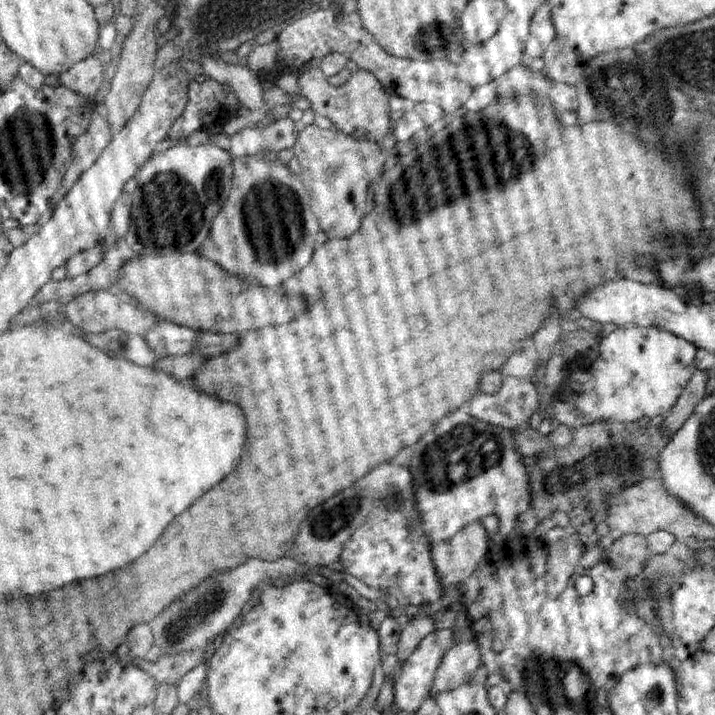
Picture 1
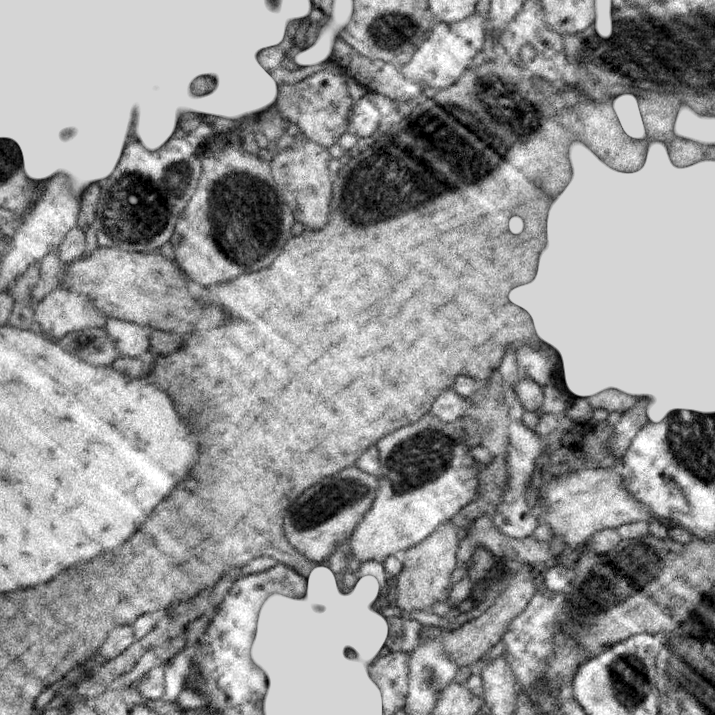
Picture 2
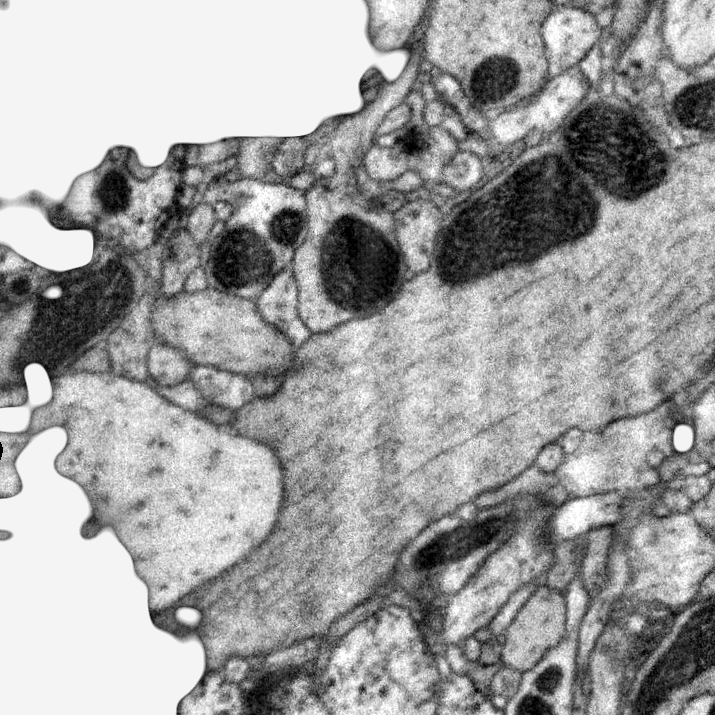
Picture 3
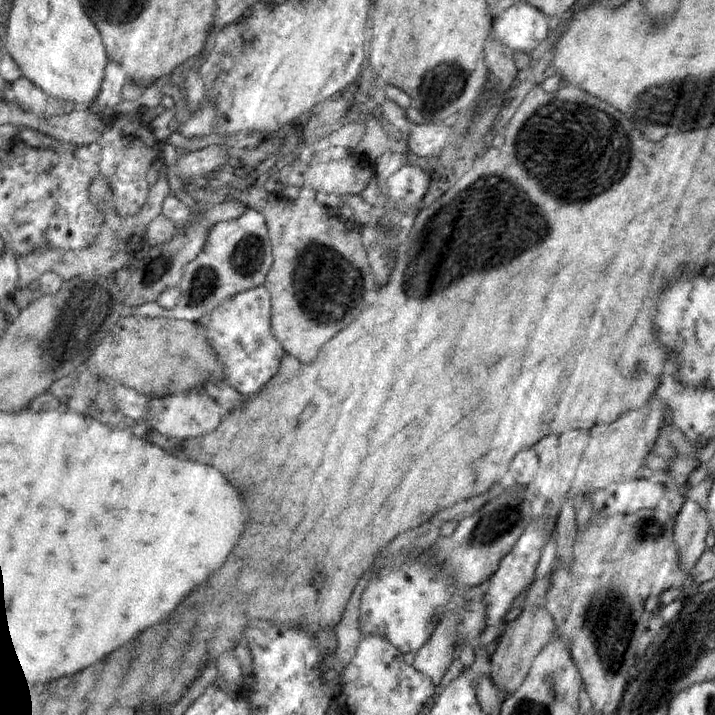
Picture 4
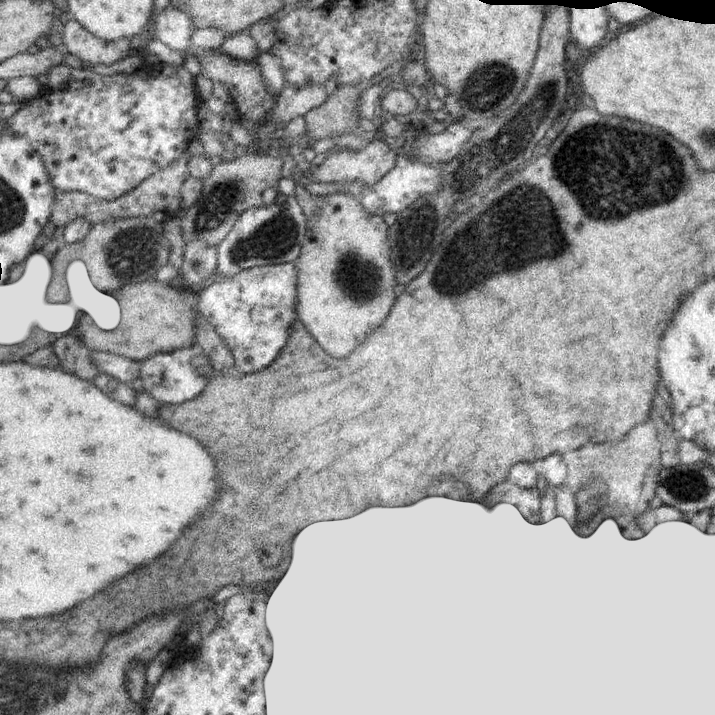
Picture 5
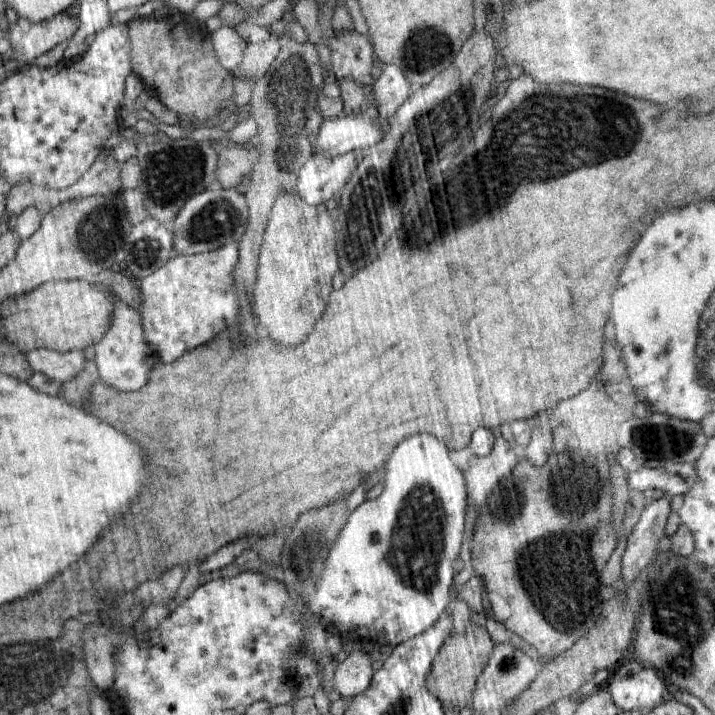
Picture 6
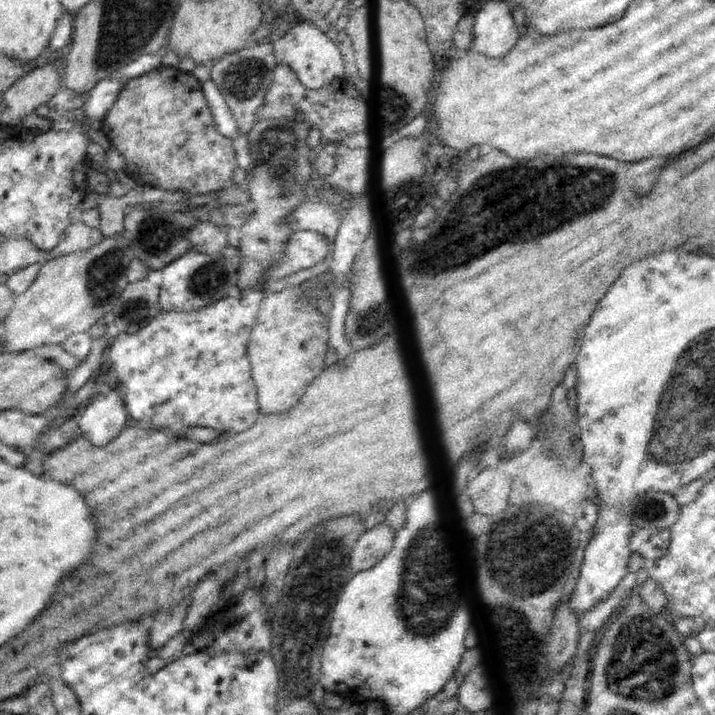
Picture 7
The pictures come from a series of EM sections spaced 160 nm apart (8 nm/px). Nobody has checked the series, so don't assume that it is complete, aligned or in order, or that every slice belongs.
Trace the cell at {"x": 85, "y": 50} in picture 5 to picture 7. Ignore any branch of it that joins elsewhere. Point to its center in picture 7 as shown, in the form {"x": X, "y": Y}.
{"x": 40, "y": 88}

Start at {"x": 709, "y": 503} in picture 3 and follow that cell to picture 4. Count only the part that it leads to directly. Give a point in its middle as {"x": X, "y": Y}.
{"x": 692, "y": 523}

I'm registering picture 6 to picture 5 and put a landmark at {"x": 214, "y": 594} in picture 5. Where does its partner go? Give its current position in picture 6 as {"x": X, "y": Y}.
{"x": 182, "y": 581}

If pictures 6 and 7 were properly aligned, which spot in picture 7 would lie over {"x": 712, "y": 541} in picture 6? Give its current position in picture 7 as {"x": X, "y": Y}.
{"x": 671, "y": 606}

